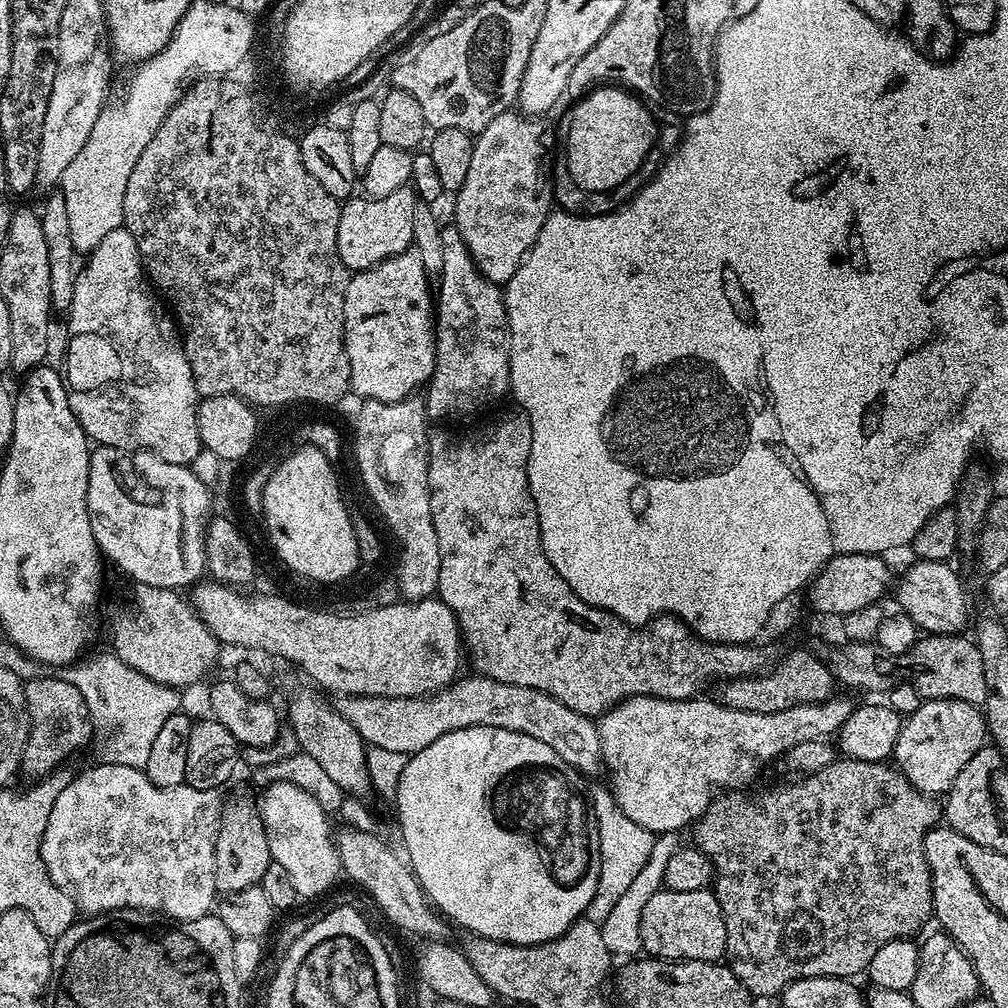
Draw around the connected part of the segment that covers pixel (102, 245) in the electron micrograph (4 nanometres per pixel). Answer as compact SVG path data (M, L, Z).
M123 226L112 230L87 253L85 260L88 261L83 261L76 273L72 307L66 312L72 337L68 340L68 361L63 371L74 418L78 418L89 441L97 445L155 452L164 460L191 462L202 449L194 374L184 353L177 321L166 311L145 273L134 234Z

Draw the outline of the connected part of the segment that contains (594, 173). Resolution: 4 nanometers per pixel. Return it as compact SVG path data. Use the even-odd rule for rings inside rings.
M597 86L587 94L580 97L571 105L572 113L568 116L568 137L564 140L564 160L563 163L570 170L570 174L574 178L574 182L578 182L578 186L582 186L591 192L608 192L614 186L618 186L622 182L626 182L626 178L630 178L634 174L634 170L638 170L638 166L642 166L642 162L657 147L656 144L656 120L648 113L649 105L645 103L639 95L633 94L631 91L625 90L620 86Z

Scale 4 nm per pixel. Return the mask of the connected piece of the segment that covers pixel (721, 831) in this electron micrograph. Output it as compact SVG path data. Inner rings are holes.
M837 758L832 764L826 766L822 770L812 775L805 775L803 778L792 780L793 784L784 784L781 788L768 788L756 801L753 802L750 797L743 796L745 793L740 790L728 790L723 794L717 795L709 807L701 814L700 819L694 824L696 829L695 847L704 852L712 863L714 873L714 891L718 898L718 906L722 910L722 918L726 922L726 963L732 972L738 978L738 982L742 982L742 986L746 986L746 990L753 997L756 996L776 996L779 997L783 993L786 986L790 986L794 980L802 978L810 978L811 976L842 976L845 978L856 978L859 972L867 973L872 966L874 954L878 954L878 950L882 950L882 946L886 946L886 942L894 942L895 940L903 940L905 938L915 937L916 931L923 926L927 920L933 919L932 911L932 875L930 874L930 866L926 862L926 854L924 853L924 835L937 827L942 820L942 808L933 797L917 790L912 781L900 771L899 768L888 762L877 762L874 760L850 760L847 758Z

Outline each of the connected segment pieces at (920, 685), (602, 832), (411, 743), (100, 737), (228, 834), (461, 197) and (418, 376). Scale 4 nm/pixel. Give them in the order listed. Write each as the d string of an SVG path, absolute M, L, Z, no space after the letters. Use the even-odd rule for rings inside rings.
M925 635L917 639L916 644L907 656L899 657L898 664L912 671L910 683L918 690L924 700L941 700L958 698L962 702L983 705L987 698L985 667L982 666L982 655L975 639L967 635L954 636Z
M596 788L590 796L590 808L596 811L596 840L600 843L600 873L598 890L592 899L591 911L604 914L619 896L632 885L638 872L645 866L647 858L654 847L656 836L648 829L643 829L622 812L614 796L605 788Z
M479 674L465 675L431 696L341 696L337 695L334 707L354 730L362 737L365 745L381 748L383 751L398 751L411 754L430 746L442 734L450 734L454 730L466 730L470 726L494 726L502 730L514 730L522 734L530 734L530 738L538 738L538 742L546 742L566 762L568 767L575 768L577 773L592 776L602 768L602 742L596 729L595 719L570 710L558 698L546 694L542 690L534 690L530 686L510 686L510 682L498 682L489 676Z
M108 650L102 654L85 655L75 663L65 665L59 669L58 675L60 680L70 682L82 695L92 726L100 724L94 738L100 744L99 761L104 764L142 770L150 758L151 744L162 730L163 723L183 707L183 695L179 689L146 678Z
M236 804L232 812L225 811L216 834L214 850L214 878L217 893L227 894L257 887L262 874L266 874L266 866L270 866L273 862L264 823L257 809L253 805L251 808L248 804Z
M516 110L498 114L486 130L475 137L470 154L470 170L466 173L466 182L454 194L456 200L456 220L454 226L458 234L462 234L462 242L466 242L466 250L476 264L476 269L490 282L501 286L518 270L524 256L534 246L538 238L538 230L542 230L542 222L548 216L553 203L552 170L554 161L548 153L552 144L552 128L547 119L525 116Z
M410 247L402 254L386 258L378 266L357 272L349 279L344 295L344 349L350 362L351 391L364 400L398 402L407 400L425 387L434 374L436 334L434 331L434 292L428 289L430 277L422 266L422 254Z

